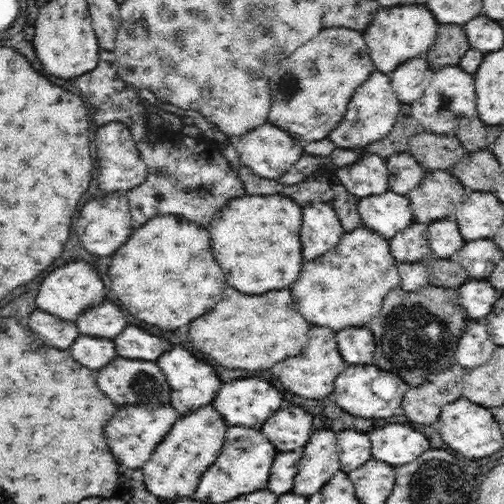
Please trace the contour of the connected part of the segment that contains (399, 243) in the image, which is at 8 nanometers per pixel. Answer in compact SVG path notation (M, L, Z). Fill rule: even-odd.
M412 223L390 239L390 250L396 260L413 263L430 254L428 225Z

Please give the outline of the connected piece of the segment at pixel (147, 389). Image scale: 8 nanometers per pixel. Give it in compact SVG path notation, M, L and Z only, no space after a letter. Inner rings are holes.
M116 355L98 374L98 386L118 404L166 404L171 402L171 388L156 361L124 358Z

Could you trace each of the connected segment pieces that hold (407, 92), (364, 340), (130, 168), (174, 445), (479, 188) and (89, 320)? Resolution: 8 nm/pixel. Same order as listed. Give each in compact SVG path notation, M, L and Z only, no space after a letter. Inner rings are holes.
M424 55L406 60L390 75L392 88L402 103L419 99L433 76L434 72Z
M366 326L344 328L336 334L342 358L348 364L372 364L374 360L374 335Z
M114 121L100 126L96 132L98 144L98 160L100 164L100 190L104 192L128 192L131 188L141 185L147 178L147 164L142 160L137 142L130 129L124 123Z
M212 404L198 408L190 416L179 415L179 418L174 428L170 428L170 434L166 434L166 438L162 440L162 444L158 444L150 460L142 466L146 488L158 498L172 500L192 496L194 490L198 488L202 474L218 458L220 448L224 446L227 424L222 422L222 416L218 416Z
M490 148L474 154L465 152L463 157L453 164L451 171L463 187L476 192L490 192L502 173L502 167Z
M104 300L78 315L76 319L80 335L114 338L126 326L126 320L114 302Z

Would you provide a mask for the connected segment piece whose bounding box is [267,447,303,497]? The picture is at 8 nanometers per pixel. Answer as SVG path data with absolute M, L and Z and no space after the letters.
M298 447L292 452L282 452L282 454L276 456L276 460L274 460L270 469L267 488L278 497L292 490L302 455L303 450Z

